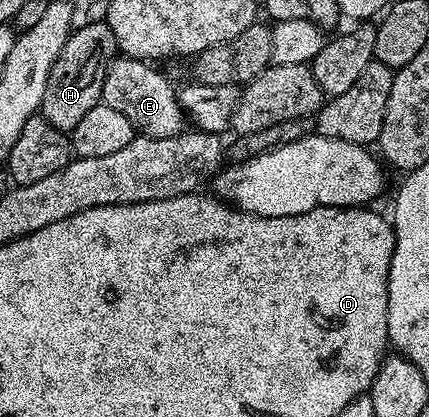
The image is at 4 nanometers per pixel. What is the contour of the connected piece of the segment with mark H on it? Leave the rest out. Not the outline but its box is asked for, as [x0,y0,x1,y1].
[39,20,117,134]

